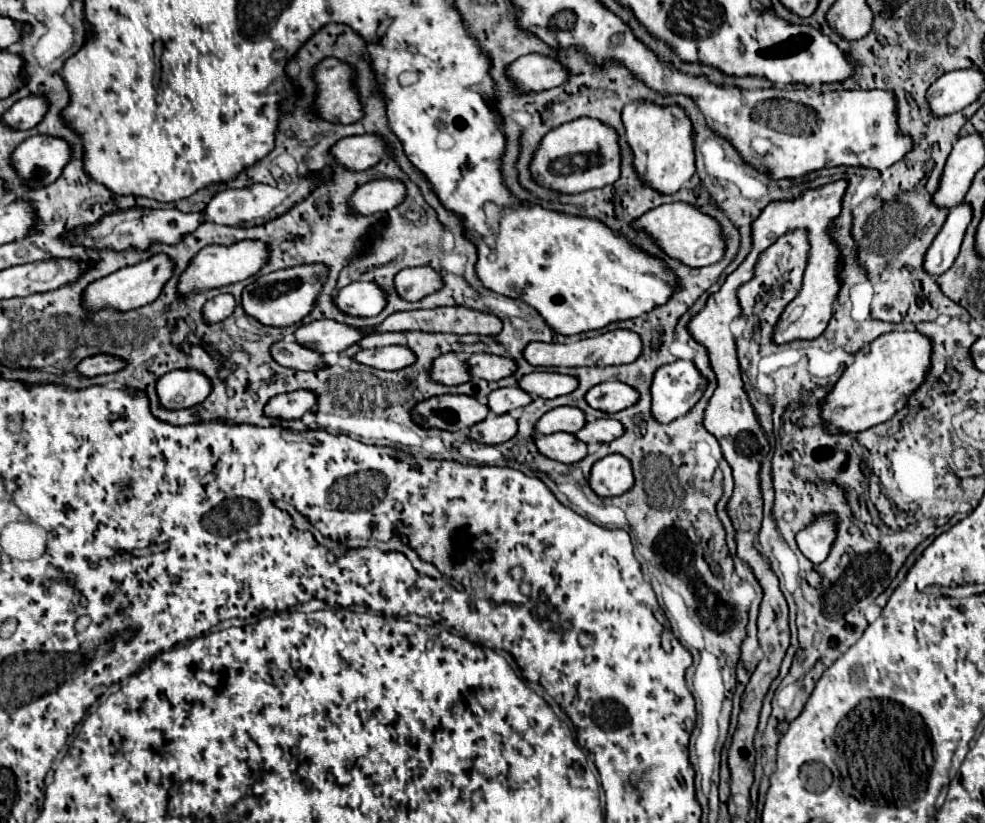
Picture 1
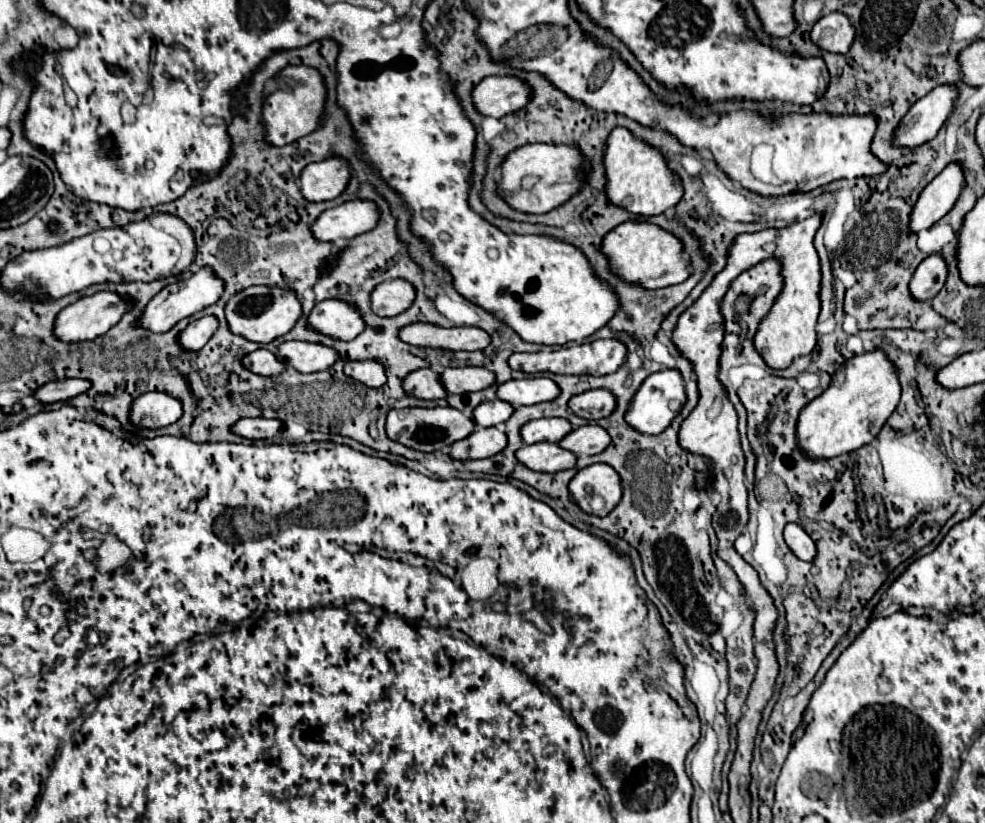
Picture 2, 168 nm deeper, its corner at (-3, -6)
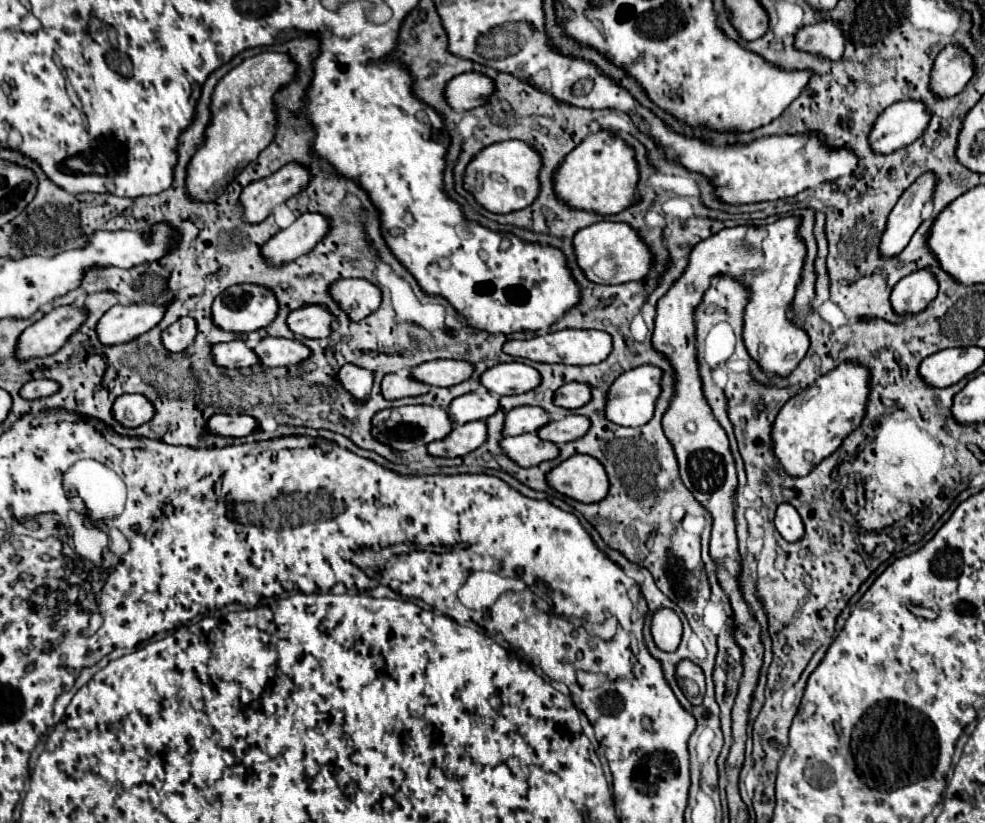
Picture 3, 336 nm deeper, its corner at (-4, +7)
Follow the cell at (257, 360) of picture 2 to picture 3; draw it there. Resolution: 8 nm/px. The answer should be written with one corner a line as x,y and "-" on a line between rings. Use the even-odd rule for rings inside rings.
243,340
215,344
215,348
211,348
211,356
221,368
249,368
259,362
255,352
247,348

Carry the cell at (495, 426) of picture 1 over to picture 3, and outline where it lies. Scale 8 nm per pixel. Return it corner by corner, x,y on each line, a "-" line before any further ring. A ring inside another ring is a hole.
483,420
455,426
449,436
427,444
427,454
439,458
457,458
479,448
487,438
487,426

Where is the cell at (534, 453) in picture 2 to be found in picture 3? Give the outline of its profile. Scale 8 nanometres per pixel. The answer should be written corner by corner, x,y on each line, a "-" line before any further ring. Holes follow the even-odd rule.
535,432
519,434
519,436
507,436
499,442
507,458
515,460
521,468
537,466
545,460
553,460
559,456
559,448
553,442
541,440

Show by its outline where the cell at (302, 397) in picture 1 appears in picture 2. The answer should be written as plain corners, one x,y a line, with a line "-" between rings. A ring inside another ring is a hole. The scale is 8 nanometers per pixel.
246,417
238,419
232,427
234,433
246,437
246,439
272,439
284,429
284,423
278,419
266,419
266,417

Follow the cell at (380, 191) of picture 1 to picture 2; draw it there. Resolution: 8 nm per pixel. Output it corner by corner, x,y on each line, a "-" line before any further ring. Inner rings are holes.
354,199
324,211
312,225
312,233
320,241
354,239
356,235
374,229
378,217
380,209
376,207
374,201

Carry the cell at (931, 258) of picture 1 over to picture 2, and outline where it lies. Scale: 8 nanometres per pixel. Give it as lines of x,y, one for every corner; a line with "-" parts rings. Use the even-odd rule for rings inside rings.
930,255
930,259
926,257
918,265
912,277
912,283
910,283
912,297
920,301
930,301
942,289
946,281
946,273
948,273
948,267
946,267
946,261
942,261
942,255

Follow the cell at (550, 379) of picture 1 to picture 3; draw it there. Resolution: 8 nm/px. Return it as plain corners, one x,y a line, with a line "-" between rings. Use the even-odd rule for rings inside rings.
507,362
507,364
495,364
487,372
483,372
479,380
489,392
497,396
509,396
509,394
523,394
537,388
541,376
535,368
527,364

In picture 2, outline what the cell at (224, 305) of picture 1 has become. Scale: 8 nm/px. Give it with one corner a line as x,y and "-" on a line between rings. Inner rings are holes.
206,315
202,319
192,321
182,333
180,333
180,343
188,351
200,351
208,339
216,333
218,329
218,319
214,315

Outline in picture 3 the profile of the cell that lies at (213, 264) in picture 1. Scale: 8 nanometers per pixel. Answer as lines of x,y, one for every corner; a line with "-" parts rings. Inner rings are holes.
117,304
101,316
95,326
95,332
101,344
127,344
149,332
155,324
159,324
163,314
165,308
157,304

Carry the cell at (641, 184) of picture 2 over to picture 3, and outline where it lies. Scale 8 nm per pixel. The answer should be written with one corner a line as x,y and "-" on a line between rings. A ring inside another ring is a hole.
597,132
589,134
575,150
571,150
559,168
553,174
553,188
555,196
563,200
563,204
575,210
587,210
601,216
617,214
637,202
635,186
639,180
635,152
615,134
611,132

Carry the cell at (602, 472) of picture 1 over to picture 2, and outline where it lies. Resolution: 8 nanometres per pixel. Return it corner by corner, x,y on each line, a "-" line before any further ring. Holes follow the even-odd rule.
598,463
588,465
576,473
576,477
570,481
570,495
580,505
582,511
592,515
608,515
618,501
622,499
622,483
620,477
610,465
-
594,495
600,495
604,501
602,509
592,509
590,501

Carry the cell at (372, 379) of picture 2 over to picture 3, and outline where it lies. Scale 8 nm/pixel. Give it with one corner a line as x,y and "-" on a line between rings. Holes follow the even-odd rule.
345,364
343,368
339,368
337,380
341,382
341,386
347,392
351,392
351,396
355,396
355,400
359,400
359,404
363,404
363,400
367,400
371,386
373,386
373,374
365,368
359,368
353,364

